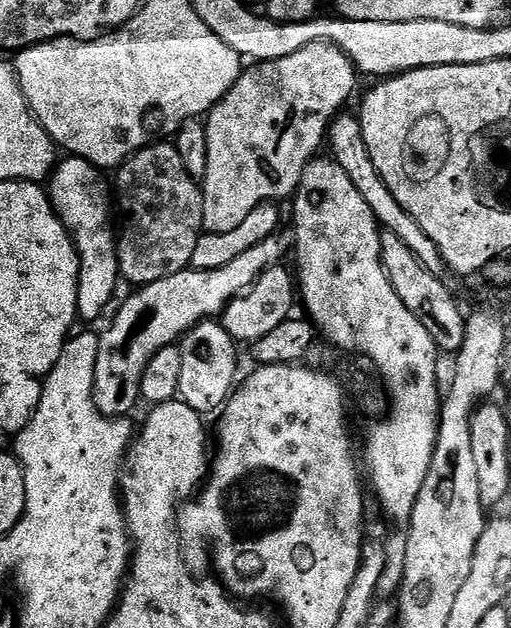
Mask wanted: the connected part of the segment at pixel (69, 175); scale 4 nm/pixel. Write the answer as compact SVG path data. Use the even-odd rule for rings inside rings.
M68 155L56 163L50 177L49 195L51 205L59 215L59 220L65 226L67 233L71 235L71 241L75 244L75 252L79 256L79 289L77 290L78 315L87 320L95 320L107 308L115 287L121 284L119 274L119 259L117 258L117 232L113 227L113 200L109 195L109 184L103 181L104 173L95 165L83 160L80 156Z

